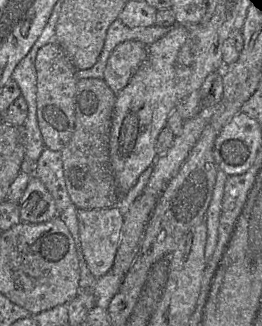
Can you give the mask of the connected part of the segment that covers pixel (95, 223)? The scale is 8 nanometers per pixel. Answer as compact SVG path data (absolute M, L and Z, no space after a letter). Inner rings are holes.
M119 206L78 209L81 248L91 273L98 279L111 271L122 238L124 212Z

